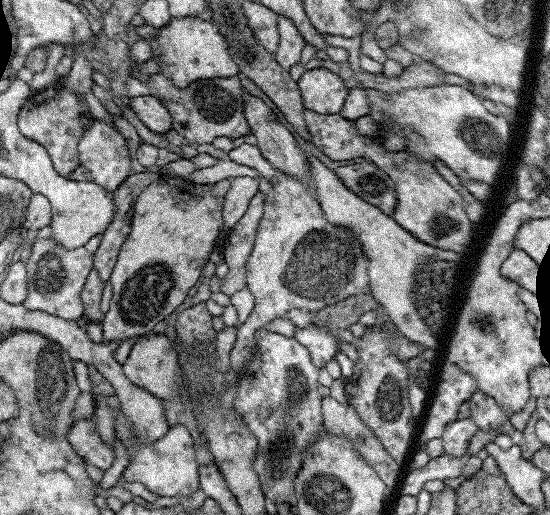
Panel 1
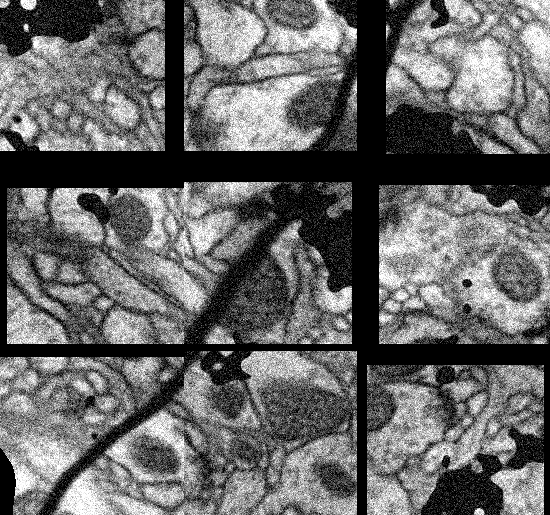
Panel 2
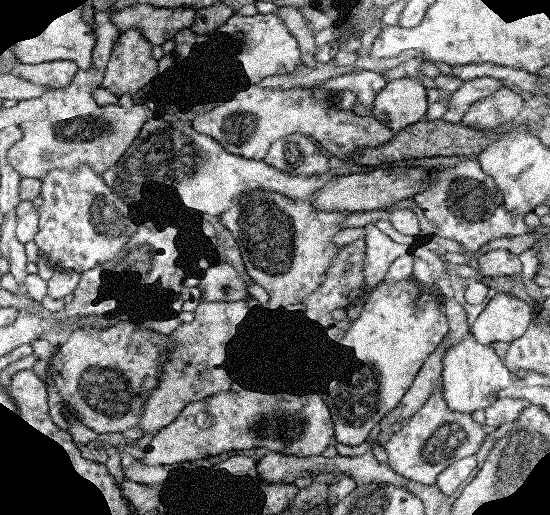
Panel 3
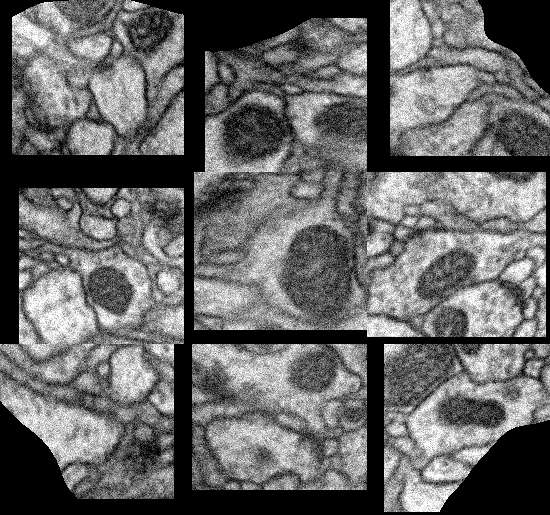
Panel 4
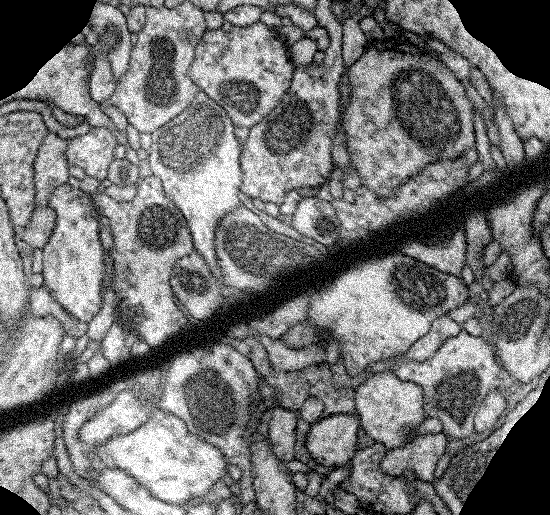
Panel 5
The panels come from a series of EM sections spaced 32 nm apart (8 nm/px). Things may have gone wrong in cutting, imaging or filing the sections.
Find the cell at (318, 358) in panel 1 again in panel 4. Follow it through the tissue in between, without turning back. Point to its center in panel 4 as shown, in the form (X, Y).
(371, 238)

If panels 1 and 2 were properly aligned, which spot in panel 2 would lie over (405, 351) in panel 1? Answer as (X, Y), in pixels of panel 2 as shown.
(346, 371)

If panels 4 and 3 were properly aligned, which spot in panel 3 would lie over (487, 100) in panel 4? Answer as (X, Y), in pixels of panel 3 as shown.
(143, 429)

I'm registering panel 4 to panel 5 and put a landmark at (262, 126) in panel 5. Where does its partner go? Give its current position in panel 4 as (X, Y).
(434, 302)

